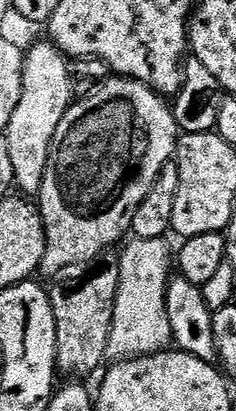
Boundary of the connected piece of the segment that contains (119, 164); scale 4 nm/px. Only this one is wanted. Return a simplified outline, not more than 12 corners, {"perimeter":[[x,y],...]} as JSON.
{"perimeter":[[165,97],[69,104],[38,193],[60,274],[101,259],[175,157]]}

